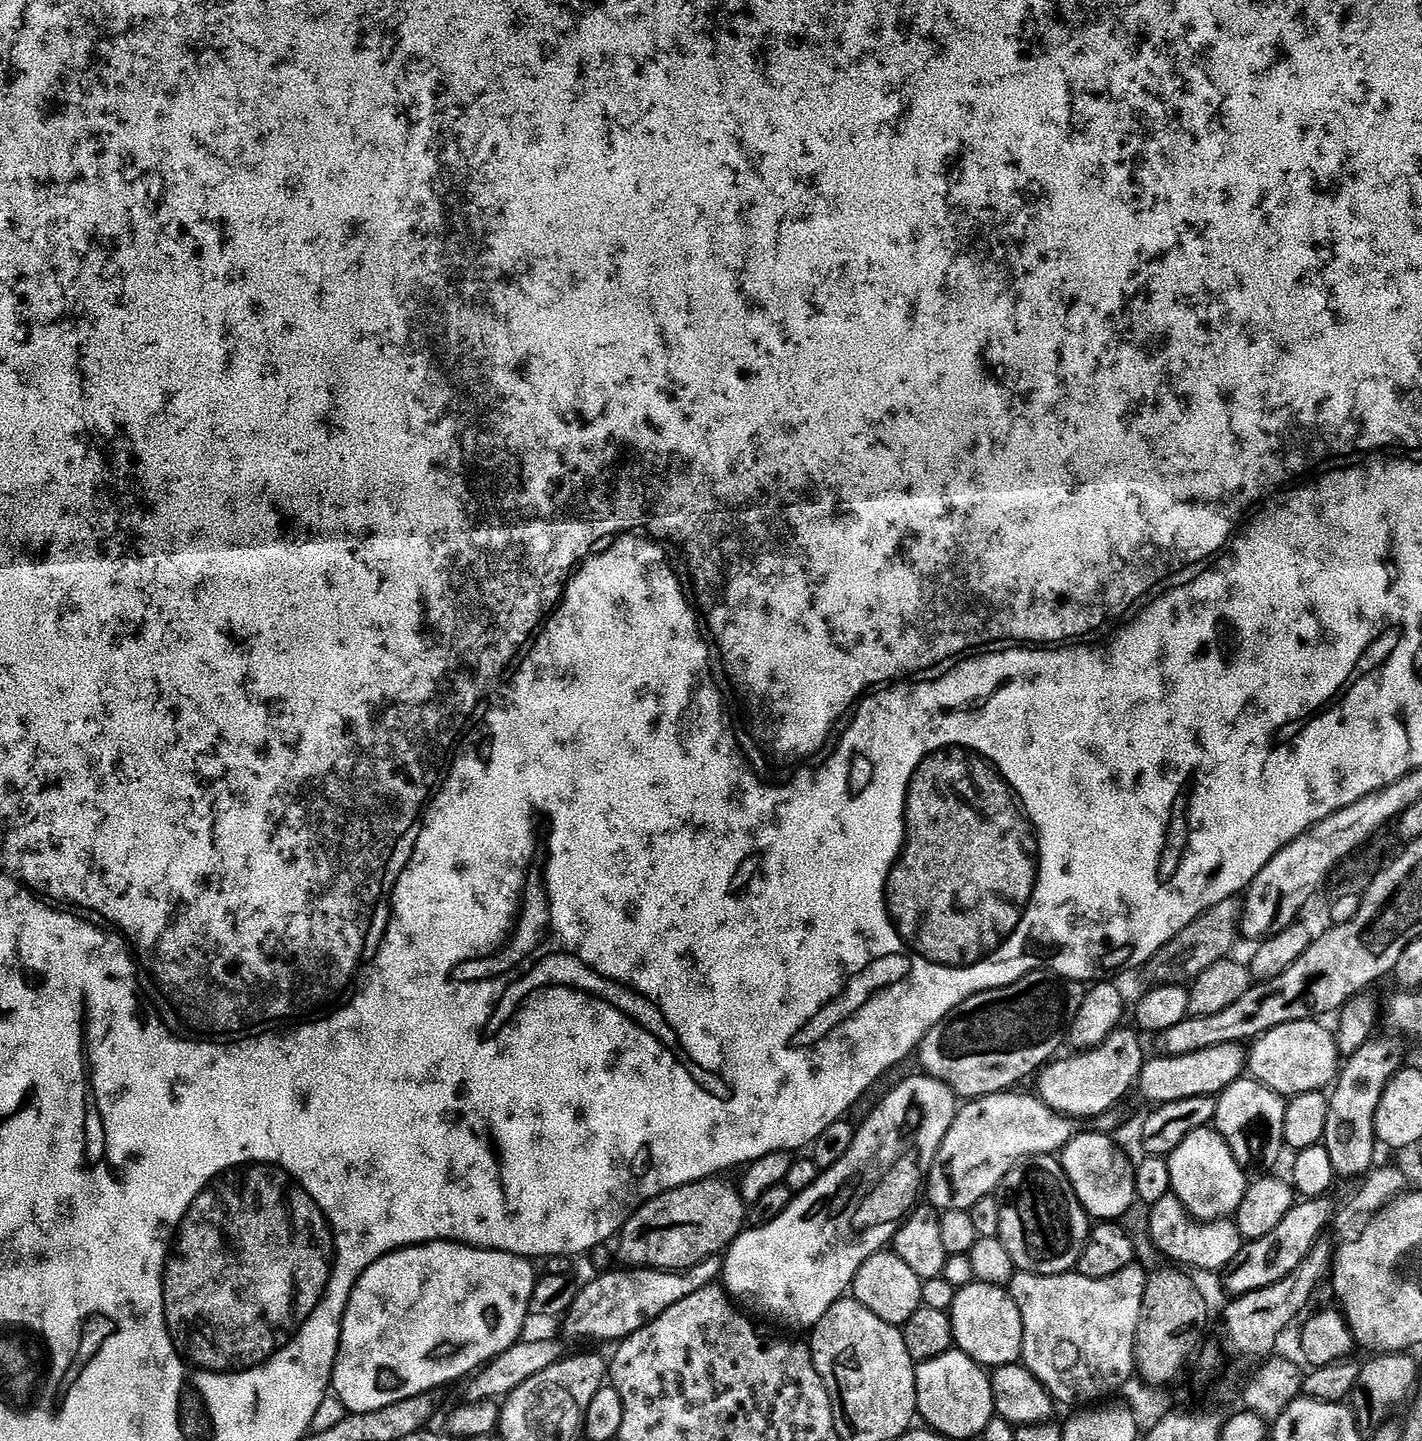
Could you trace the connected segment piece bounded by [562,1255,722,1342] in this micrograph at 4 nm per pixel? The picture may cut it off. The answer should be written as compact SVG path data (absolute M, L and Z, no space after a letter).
M719 1255L707 1256L693 1268L679 1272L662 1272L659 1268L634 1268L608 1272L576 1293L574 1302L562 1317L564 1336L568 1340L612 1340L619 1342L642 1330L654 1318L666 1314L670 1306L690 1298L698 1290L709 1287L721 1275L722 1260Z

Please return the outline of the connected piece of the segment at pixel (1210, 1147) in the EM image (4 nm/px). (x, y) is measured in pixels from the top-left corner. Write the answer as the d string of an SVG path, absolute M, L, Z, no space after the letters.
M1211 1127L1194 1130L1167 1157L1172 1183L1171 1195L1180 1200L1180 1205L1193 1220L1207 1222L1209 1220L1227 1220L1235 1217L1238 1206L1242 1206L1242 1198L1250 1183L1245 1165L1234 1158L1230 1146Z

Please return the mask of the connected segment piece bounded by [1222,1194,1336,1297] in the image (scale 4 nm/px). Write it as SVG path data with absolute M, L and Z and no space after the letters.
M1325 1194L1315 1199L1304 1198L1293 1203L1286 1218L1282 1218L1282 1222L1278 1222L1278 1227L1270 1230L1266 1238L1249 1240L1243 1244L1238 1258L1234 1258L1234 1262L1228 1265L1222 1276L1225 1286L1232 1291L1231 1295L1244 1296L1248 1292L1270 1287L1297 1269L1298 1264L1306 1258L1306 1254L1310 1253L1318 1236L1329 1231L1328 1223L1336 1212L1336 1204L1331 1198L1331 1195Z

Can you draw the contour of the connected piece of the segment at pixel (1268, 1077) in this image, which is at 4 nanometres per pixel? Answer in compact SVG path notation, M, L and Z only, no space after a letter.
M1316 1020L1286 1022L1256 1037L1246 1052L1247 1075L1285 1098L1327 1089L1338 1072L1338 1055L1333 1033L1320 1024Z

